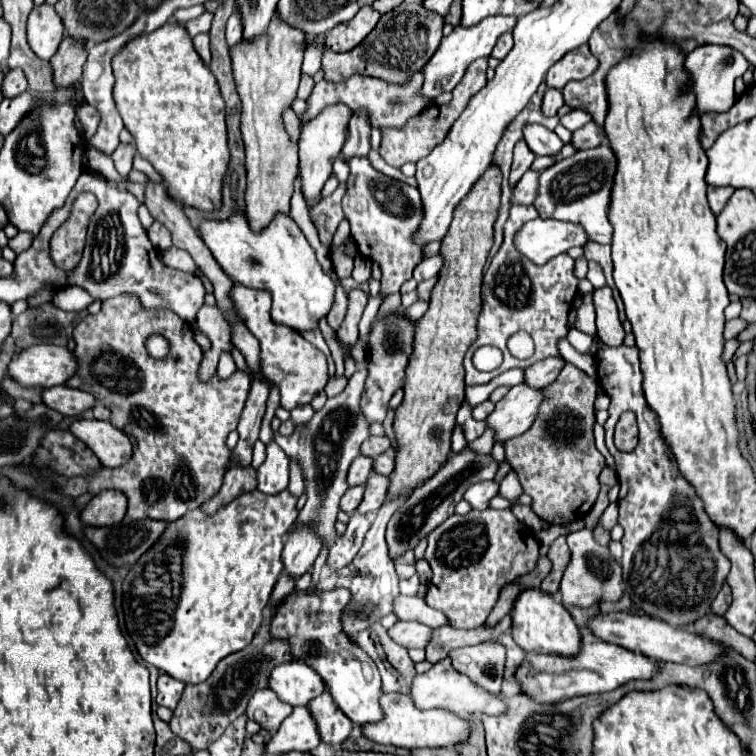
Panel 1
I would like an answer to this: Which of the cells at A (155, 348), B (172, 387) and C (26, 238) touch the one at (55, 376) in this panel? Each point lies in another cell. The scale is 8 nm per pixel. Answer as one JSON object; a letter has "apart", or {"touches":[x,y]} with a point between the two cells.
{"A":"apart","B":{"touches":[75,369]},"C":"apart"}

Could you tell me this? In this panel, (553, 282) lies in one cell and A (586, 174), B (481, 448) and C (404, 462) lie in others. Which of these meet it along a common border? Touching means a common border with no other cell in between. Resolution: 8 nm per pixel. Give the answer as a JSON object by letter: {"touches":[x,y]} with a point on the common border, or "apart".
{"A":{"touches":[535,209]},"B":"apart","C":{"touches":[476,330]}}

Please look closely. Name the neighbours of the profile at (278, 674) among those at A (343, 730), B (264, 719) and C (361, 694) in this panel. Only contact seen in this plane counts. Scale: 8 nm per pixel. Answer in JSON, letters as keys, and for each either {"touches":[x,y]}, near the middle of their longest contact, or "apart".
{"A":{"touches":[314,698]},"B":{"touches":[278,697]},"C":{"touches":[313,670]}}

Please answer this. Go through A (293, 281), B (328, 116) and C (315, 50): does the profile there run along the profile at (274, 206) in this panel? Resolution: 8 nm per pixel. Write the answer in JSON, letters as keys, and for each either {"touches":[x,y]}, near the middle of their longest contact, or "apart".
{"A":{"touches":[263,225]},"B":{"touches":[297,158]},"C":{"touches":[303,56]}}

